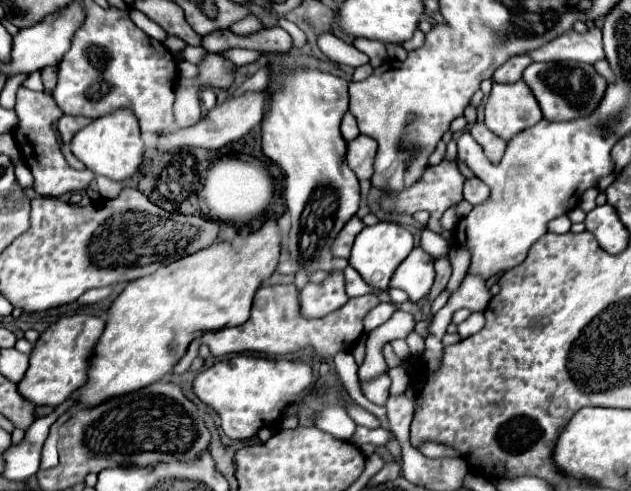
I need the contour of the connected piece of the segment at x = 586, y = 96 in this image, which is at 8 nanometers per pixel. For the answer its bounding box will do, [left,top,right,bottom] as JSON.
[522,62,606,120]

